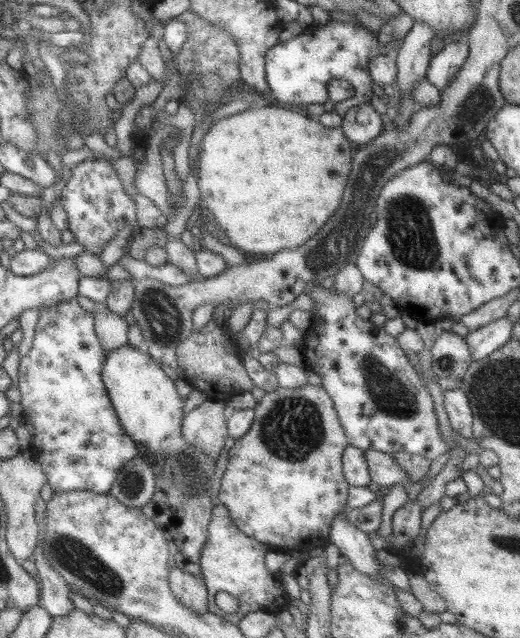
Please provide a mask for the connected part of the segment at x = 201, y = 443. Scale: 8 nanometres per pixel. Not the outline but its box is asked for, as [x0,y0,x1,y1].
[181,400,228,464]

